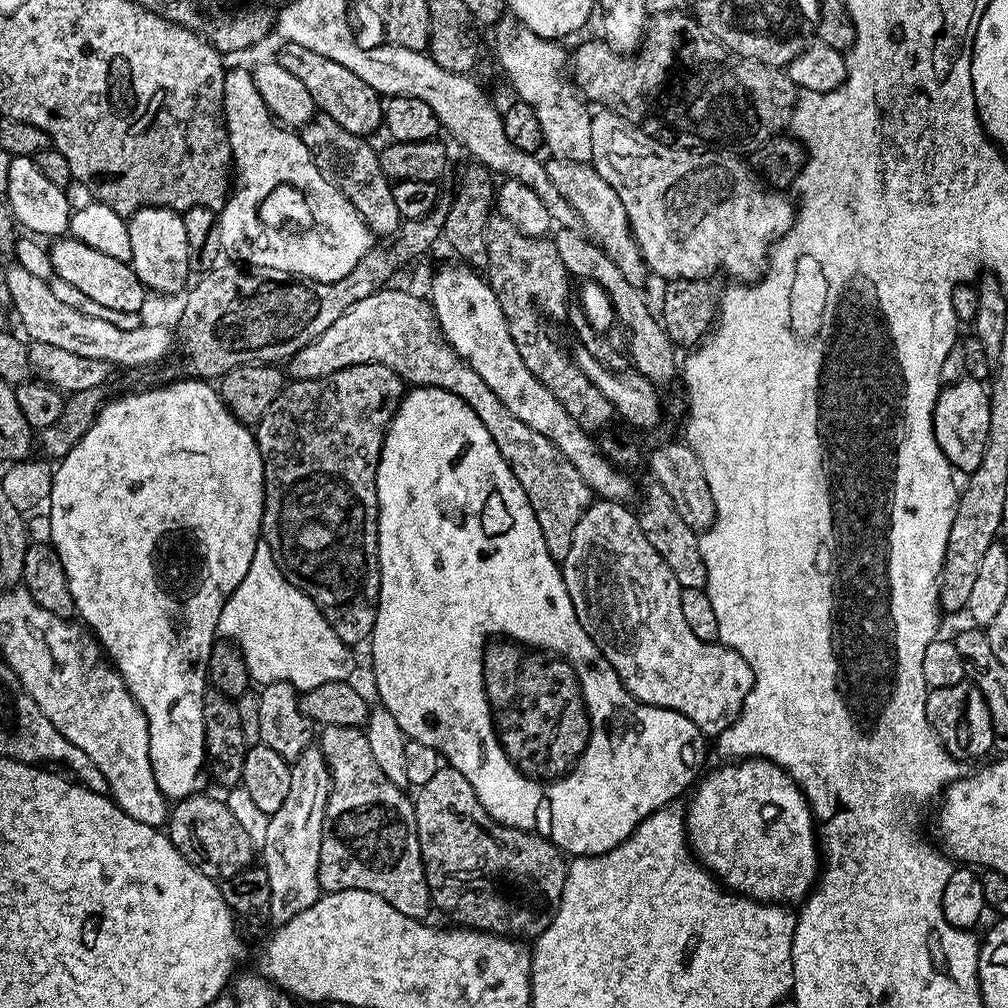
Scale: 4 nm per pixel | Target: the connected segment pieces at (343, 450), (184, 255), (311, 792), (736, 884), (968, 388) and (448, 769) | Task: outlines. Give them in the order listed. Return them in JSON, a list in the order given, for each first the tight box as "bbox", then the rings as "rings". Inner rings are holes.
[{"bbox":[254,364,406,646],"rings":[[[356,364],[353,368],[342,372],[332,372],[323,380],[292,380],[285,383],[284,389],[270,402],[270,410],[262,414],[259,424],[255,425],[254,435],[256,445],[260,451],[262,465],[262,493],[264,496],[264,513],[260,523],[260,534],[270,546],[270,554],[274,554],[274,562],[278,570],[290,583],[305,592],[318,606],[318,610],[330,622],[334,634],[342,638],[342,642],[349,646],[357,646],[371,637],[376,621],[376,607],[380,597],[380,563],[378,562],[378,494],[376,493],[376,467],[380,461],[380,451],[384,445],[384,436],[388,432],[396,411],[400,409],[400,402],[406,395],[405,381],[400,379],[393,368],[381,364]]]},{"bbox":[127,208,192,297],"rings":[[[139,208],[127,217],[127,222],[132,251],[130,263],[136,277],[149,293],[161,292],[164,296],[179,297],[189,283],[188,268],[192,264],[183,215],[173,208]]]},{"bbox":[262,746,332,926],"rings":[[[310,746],[306,750],[302,750],[299,758],[291,761],[290,767],[292,769],[290,791],[287,792],[282,806],[278,806],[278,810],[269,815],[266,826],[266,842],[262,845],[262,852],[264,852],[262,866],[266,870],[266,874],[270,874],[270,920],[276,926],[302,914],[302,910],[314,906],[314,902],[319,900],[322,895],[322,889],[318,882],[318,854],[324,833],[324,811],[332,789],[332,775],[328,769],[324,751],[318,746]]]},{"bbox":[686,758,822,905],"rings":[[[753,758],[721,765],[695,785],[692,801],[686,807],[688,846],[692,855],[733,893],[759,900],[762,904],[799,905],[822,872],[818,828],[808,799],[783,768],[768,760]]]},{"bbox":[932,379,990,474],"rings":[[[962,379],[941,387],[932,415],[934,438],[957,473],[967,474],[978,470],[990,434],[990,398],[988,388],[978,381]]]},{"bbox":[415,766,569,938],"rings":[[[441,766],[415,795],[416,833],[433,905],[465,928],[513,938],[541,936],[560,905],[569,866],[565,853],[535,830],[498,823],[480,807],[474,786],[451,766]]]}]

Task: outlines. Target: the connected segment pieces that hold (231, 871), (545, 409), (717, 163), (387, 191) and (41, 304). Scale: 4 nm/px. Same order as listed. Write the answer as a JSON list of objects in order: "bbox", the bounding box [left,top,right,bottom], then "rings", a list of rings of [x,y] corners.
[{"bbox":[166,794,254,882],"rings":[[[197,794],[175,801],[166,821],[166,835],[199,872],[219,882],[238,874],[253,863],[254,846],[246,830],[242,830],[238,818],[230,814],[227,803],[208,795]]]},{"bbox":[430,263,636,504],"rings":[[[463,263],[448,264],[432,276],[432,296],[430,303],[436,321],[440,323],[440,333],[448,345],[468,363],[475,372],[494,390],[494,394],[518,418],[526,422],[530,430],[538,430],[582,474],[582,478],[592,487],[593,493],[601,500],[612,500],[616,504],[628,504],[636,488],[632,485],[633,477],[627,472],[613,468],[611,462],[600,452],[600,445],[589,433],[578,426],[578,422],[566,410],[522,362],[514,338],[510,338],[510,326],[504,317],[502,306],[496,297],[496,291],[479,271],[471,270]]]},{"bbox":[590,110,796,282],"rings":[[[600,110],[593,115],[590,126],[590,146],[592,147],[591,165],[622,198],[622,206],[626,206],[628,224],[632,227],[632,237],[636,240],[636,245],[640,247],[640,253],[644,263],[648,265],[648,271],[653,277],[661,276],[661,281],[669,280],[703,280],[717,275],[716,271],[721,268],[724,272],[729,272],[732,276],[737,276],[740,282],[755,282],[764,274],[768,267],[768,253],[772,250],[772,245],[780,237],[786,235],[790,226],[796,221],[796,208],[787,200],[783,191],[771,186],[766,186],[765,181],[759,175],[752,173],[752,168],[743,160],[743,155],[733,154],[728,150],[693,150],[691,148],[674,148],[670,144],[665,144],[662,140],[655,140],[652,136],[647,136],[641,128],[629,122],[626,117],[619,116],[616,112]]]},{"bbox":[302,114,402,238],"rings":[[[320,114],[303,126],[302,139],[320,173],[356,207],[371,232],[377,237],[392,238],[401,231],[402,217],[394,202],[393,181],[382,170],[379,151],[375,147],[372,149],[365,137],[342,130],[334,118]]]},{"bbox":[6,266,174,368],"rings":[[[12,266],[8,268],[8,273],[6,274],[6,286],[10,286],[10,298],[12,299],[12,303],[10,305],[11,311],[14,313],[16,311],[16,316],[20,319],[20,324],[24,327],[23,335],[27,337],[29,341],[32,342],[46,342],[46,346],[58,346],[62,350],[70,350],[74,354],[82,354],[82,358],[102,358],[104,362],[107,364],[111,364],[113,366],[119,366],[121,364],[124,368],[144,368],[147,364],[156,364],[160,359],[163,358],[164,355],[167,354],[168,351],[171,350],[172,344],[174,348],[174,336],[167,332],[166,329],[163,328],[160,324],[148,324],[148,322],[141,323],[140,327],[135,328],[134,330],[118,330],[118,326],[111,325],[110,322],[103,321],[102,318],[90,318],[86,314],[78,314],[78,310],[74,310],[70,306],[66,306],[66,302],[61,302],[59,298],[54,295],[54,290],[50,290],[50,286],[48,285],[47,280],[43,280],[42,278],[36,278],[29,271],[24,270],[19,266]]]}]

